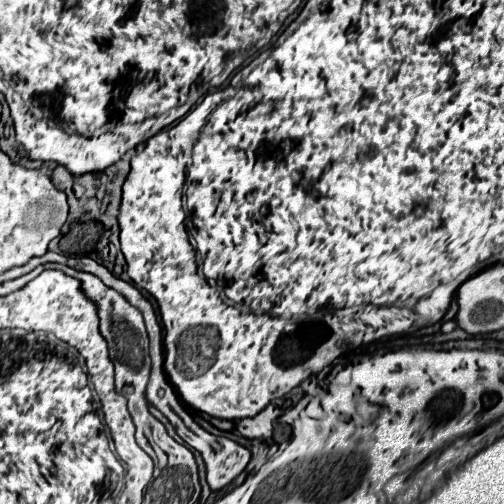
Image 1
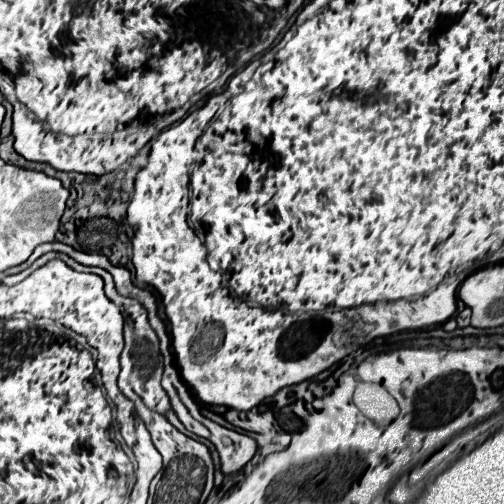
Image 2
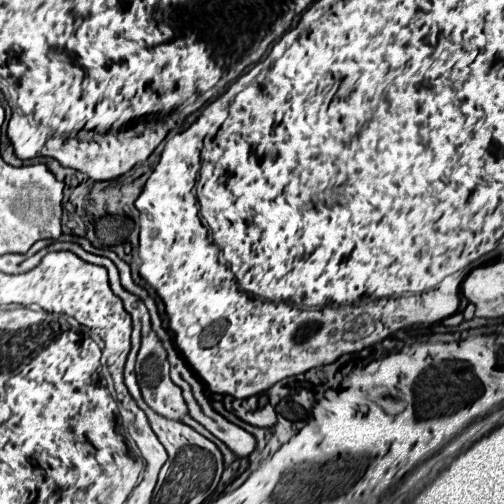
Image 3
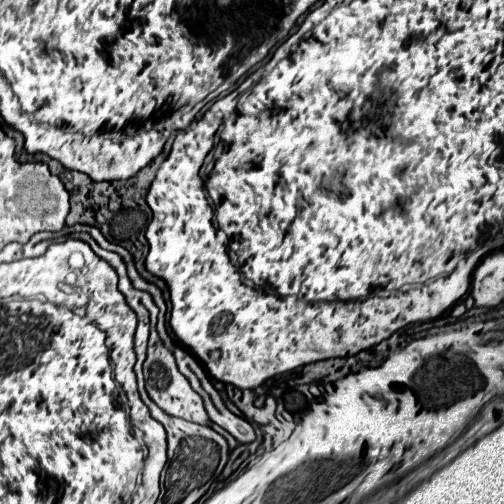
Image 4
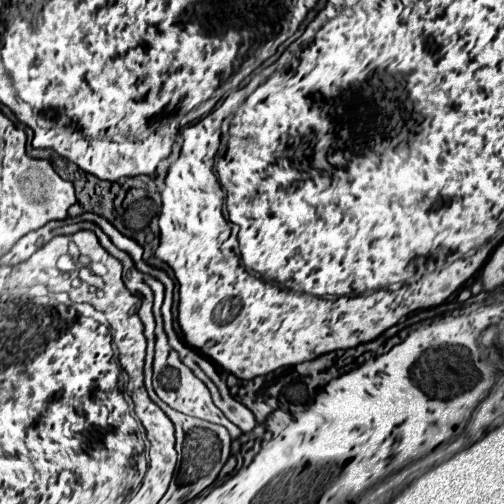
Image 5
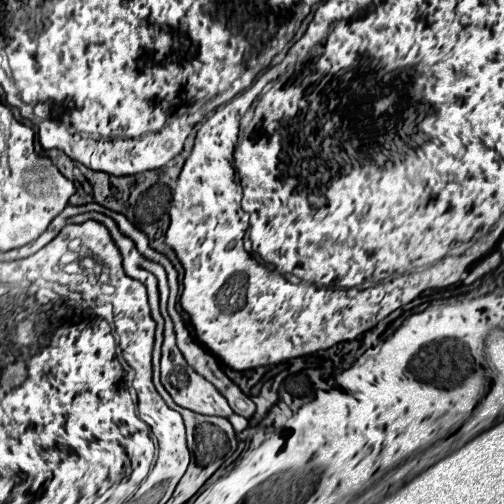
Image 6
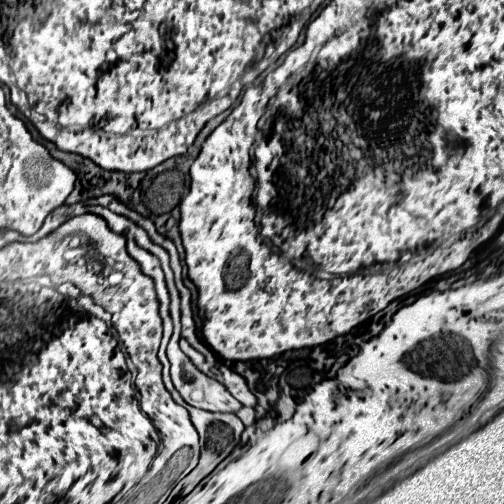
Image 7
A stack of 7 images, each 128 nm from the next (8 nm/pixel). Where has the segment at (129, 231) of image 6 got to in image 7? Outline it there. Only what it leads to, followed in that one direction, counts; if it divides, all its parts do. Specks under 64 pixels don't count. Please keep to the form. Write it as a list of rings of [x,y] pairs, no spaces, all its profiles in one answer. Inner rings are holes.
[[[106,210],[106,216],[104,216],[110,224],[112,224],[112,230],[116,230],[116,232],[120,232],[120,234],[128,234],[128,230],[126,230],[126,218],[122,218],[122,216],[118,216],[118,214],[112,214],[112,212],[108,212]]]

